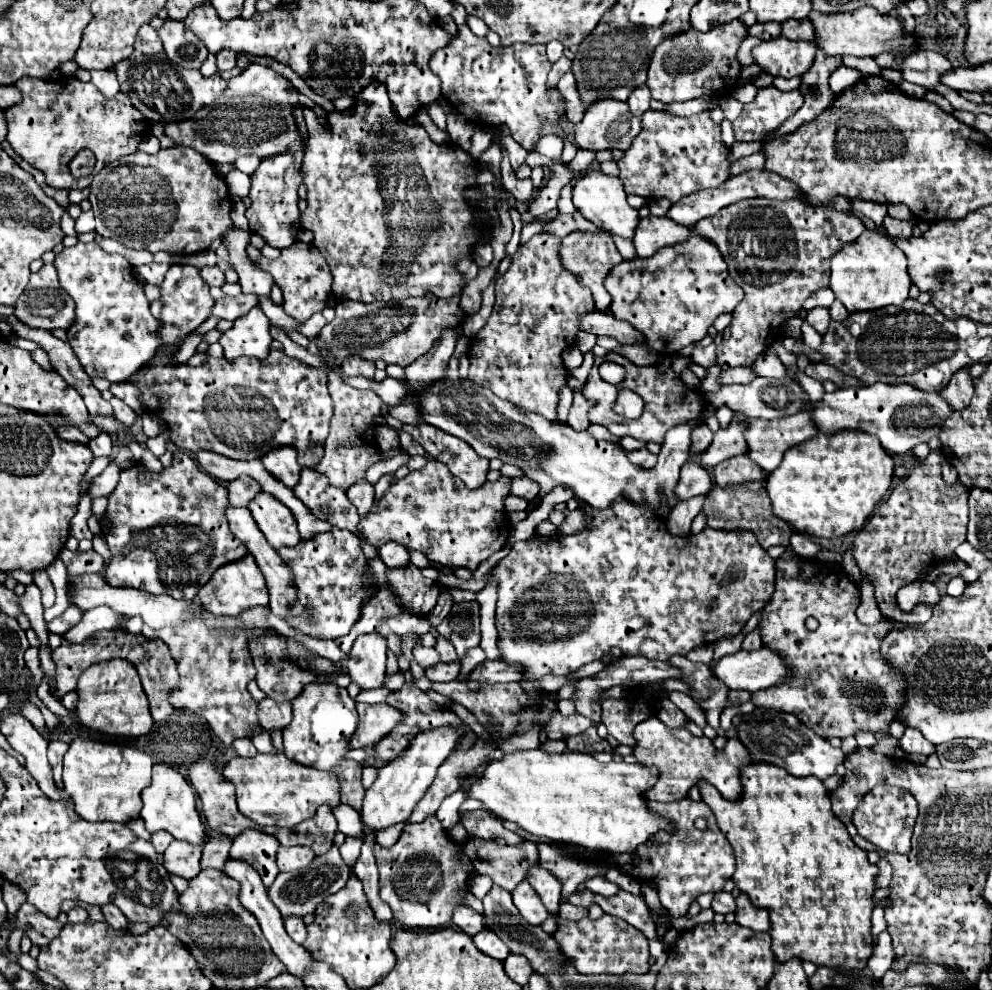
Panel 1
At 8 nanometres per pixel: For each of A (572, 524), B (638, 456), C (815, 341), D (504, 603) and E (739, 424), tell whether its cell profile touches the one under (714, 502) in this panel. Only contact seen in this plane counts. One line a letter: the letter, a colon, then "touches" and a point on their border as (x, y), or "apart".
A: apart
B: apart
C: apart
D: touches (741, 530)
E: apart

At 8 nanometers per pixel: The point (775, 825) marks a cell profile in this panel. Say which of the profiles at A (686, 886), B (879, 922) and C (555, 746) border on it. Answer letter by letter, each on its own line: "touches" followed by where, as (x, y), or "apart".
A: touches (723, 834)
B: touches (871, 922)
C: apart

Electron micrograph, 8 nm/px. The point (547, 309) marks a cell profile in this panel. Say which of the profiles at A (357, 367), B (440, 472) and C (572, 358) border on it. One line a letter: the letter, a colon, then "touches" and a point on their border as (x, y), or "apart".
A: apart
B: apart
C: touches (562, 358)

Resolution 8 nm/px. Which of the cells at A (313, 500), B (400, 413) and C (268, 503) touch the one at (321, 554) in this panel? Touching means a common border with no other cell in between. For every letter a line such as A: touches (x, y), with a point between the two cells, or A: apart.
A: touches (344, 528)
B: apart
C: touches (289, 546)

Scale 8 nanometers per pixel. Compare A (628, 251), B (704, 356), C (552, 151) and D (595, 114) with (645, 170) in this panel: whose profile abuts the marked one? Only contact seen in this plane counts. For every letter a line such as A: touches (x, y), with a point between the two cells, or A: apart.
A: apart
B: apart
C: apart
D: touches (636, 136)

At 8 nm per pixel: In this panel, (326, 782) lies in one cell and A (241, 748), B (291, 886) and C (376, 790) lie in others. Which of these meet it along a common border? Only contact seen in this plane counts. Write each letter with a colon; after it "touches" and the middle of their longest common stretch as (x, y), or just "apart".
A: touches (246, 757)
B: apart
C: apart

